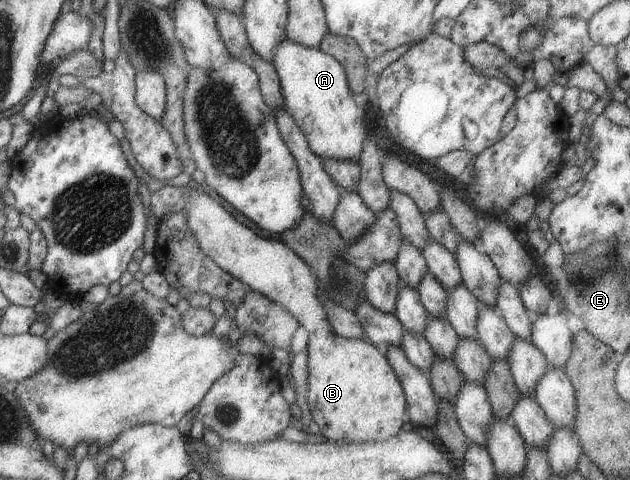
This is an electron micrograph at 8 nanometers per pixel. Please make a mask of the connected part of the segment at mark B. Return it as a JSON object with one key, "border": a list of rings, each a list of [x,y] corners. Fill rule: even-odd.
{"border":[[[190,185],[183,210],[186,212],[186,226],[194,234],[200,250],[218,268],[287,310],[308,331],[306,398],[311,419],[319,426],[320,439],[335,443],[378,442],[398,434],[400,429],[408,426],[405,394],[386,356],[370,341],[341,337],[332,330],[326,320],[326,312],[316,296],[319,291],[316,278],[311,276],[310,267],[298,254],[283,242],[274,238],[260,238],[258,234],[254,234],[196,186]]]}

